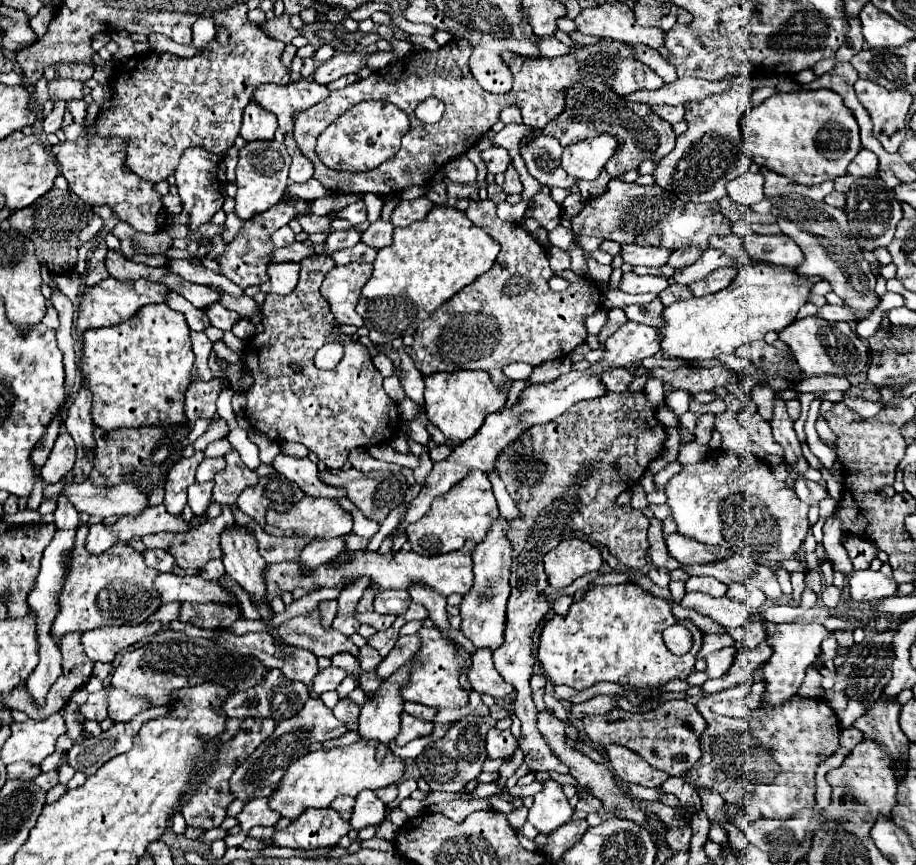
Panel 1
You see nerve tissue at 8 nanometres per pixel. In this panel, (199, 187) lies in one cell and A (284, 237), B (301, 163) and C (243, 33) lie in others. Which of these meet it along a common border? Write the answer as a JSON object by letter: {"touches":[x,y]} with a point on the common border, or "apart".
{"A":"apart","B":"apart","C":{"touches":[196,146]}}

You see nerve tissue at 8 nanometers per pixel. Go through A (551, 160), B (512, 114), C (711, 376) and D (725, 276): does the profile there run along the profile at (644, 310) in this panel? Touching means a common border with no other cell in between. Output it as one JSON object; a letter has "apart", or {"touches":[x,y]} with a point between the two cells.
{"A":"apart","B":"apart","C":"apart","D":"apart"}

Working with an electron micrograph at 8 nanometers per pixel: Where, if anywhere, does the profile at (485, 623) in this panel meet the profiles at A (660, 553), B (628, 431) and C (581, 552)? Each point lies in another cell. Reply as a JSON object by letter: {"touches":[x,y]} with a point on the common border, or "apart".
{"A":"apart","B":{"touches":[509,582]},"C":"apart"}

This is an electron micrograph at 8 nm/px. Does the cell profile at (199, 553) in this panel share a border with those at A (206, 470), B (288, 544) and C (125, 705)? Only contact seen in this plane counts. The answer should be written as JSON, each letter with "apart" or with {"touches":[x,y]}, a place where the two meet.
{"A":"apart","B":{"touches":[232,514]},"C":"apart"}

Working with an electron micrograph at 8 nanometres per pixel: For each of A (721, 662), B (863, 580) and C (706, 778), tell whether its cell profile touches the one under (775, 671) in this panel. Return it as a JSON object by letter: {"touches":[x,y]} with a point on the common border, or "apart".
{"A":"apart","B":"apart","C":{"touches":[783,701]}}

